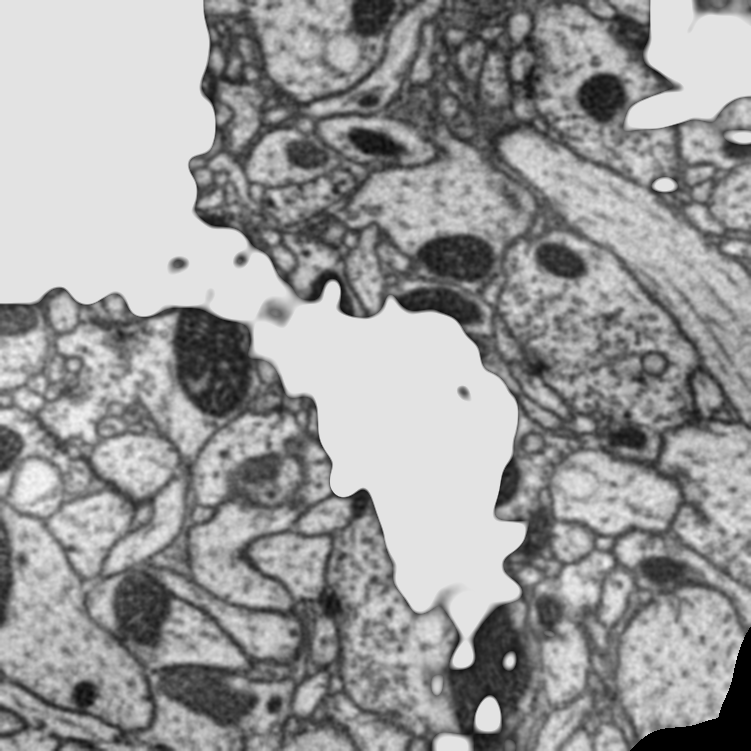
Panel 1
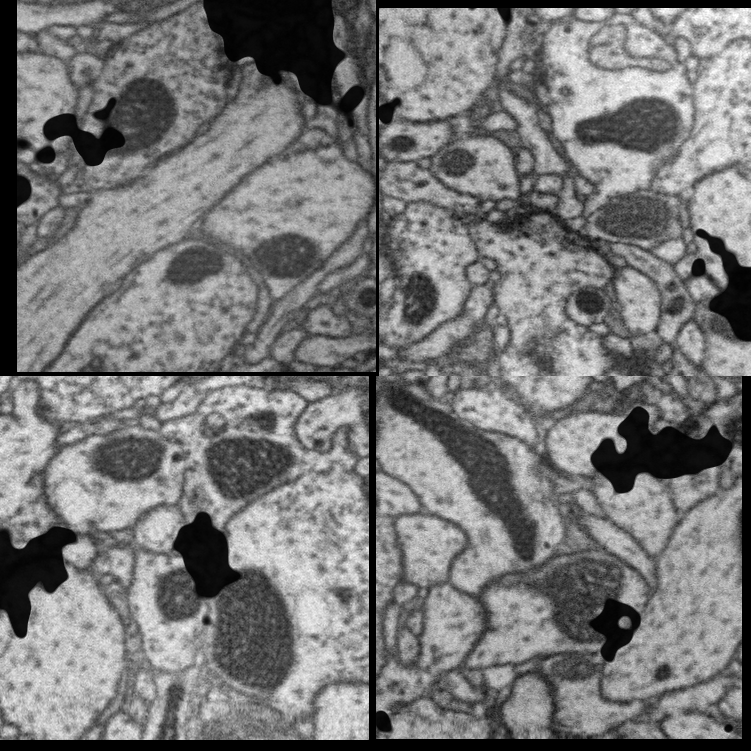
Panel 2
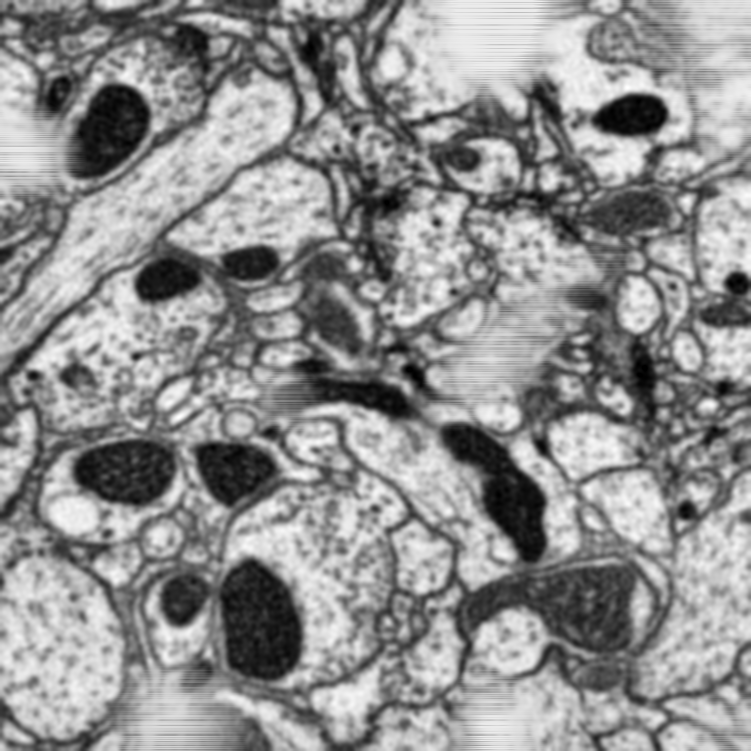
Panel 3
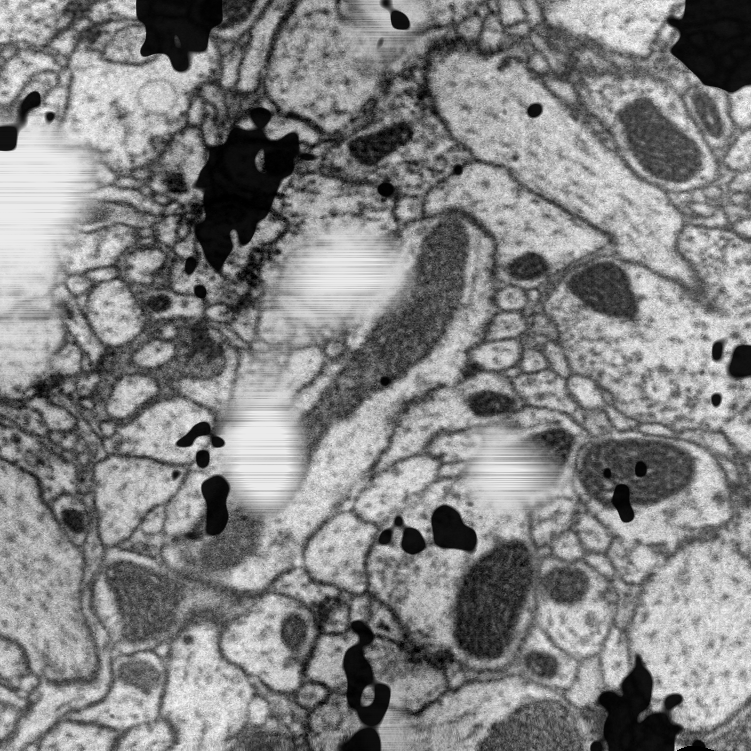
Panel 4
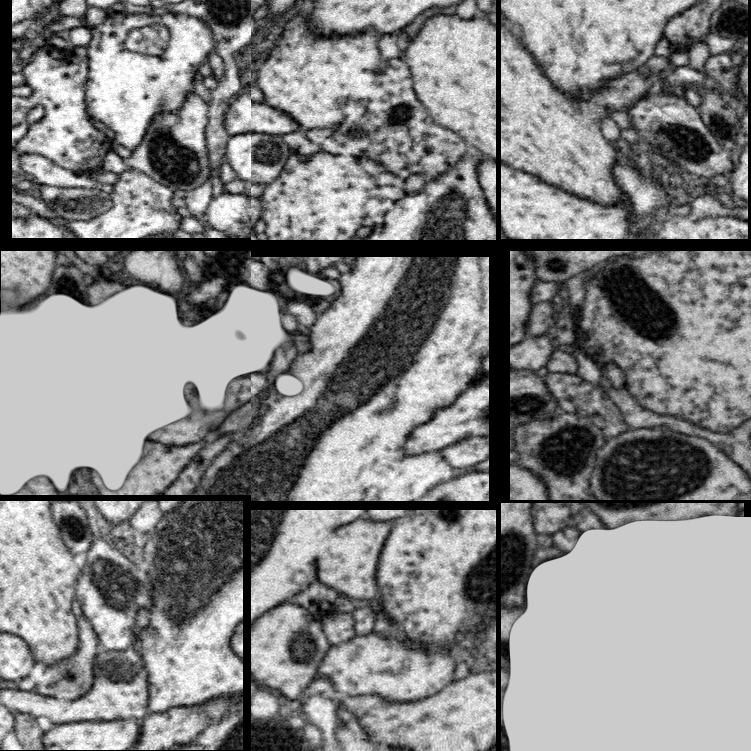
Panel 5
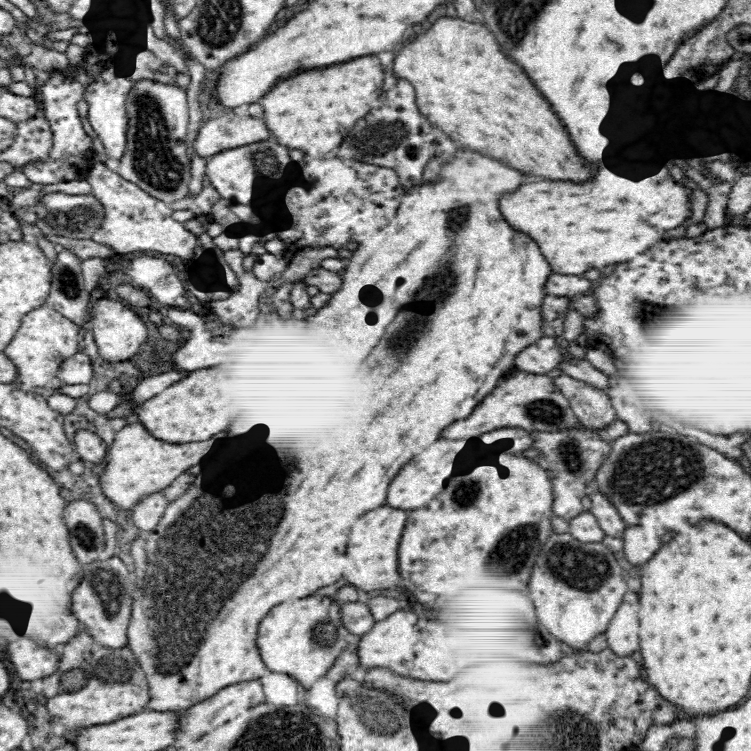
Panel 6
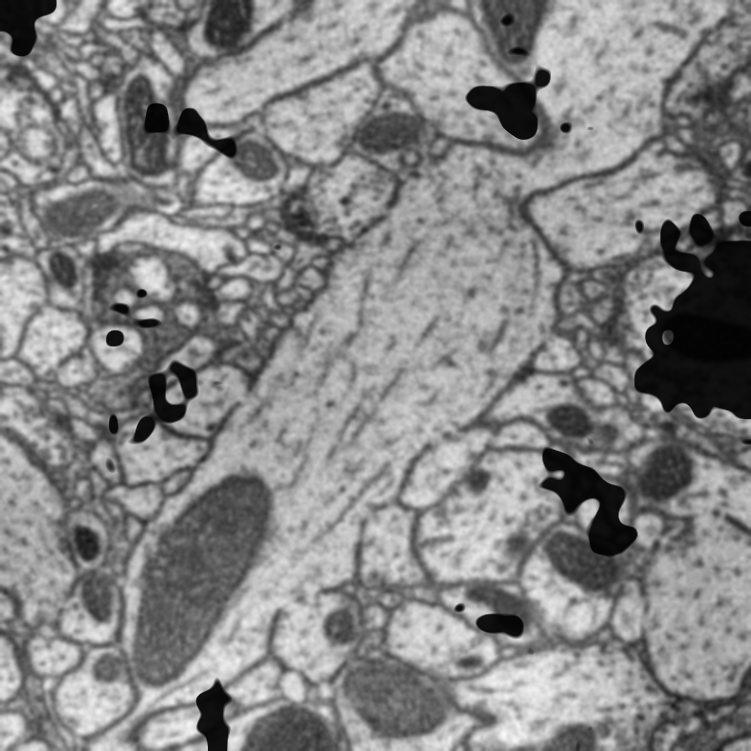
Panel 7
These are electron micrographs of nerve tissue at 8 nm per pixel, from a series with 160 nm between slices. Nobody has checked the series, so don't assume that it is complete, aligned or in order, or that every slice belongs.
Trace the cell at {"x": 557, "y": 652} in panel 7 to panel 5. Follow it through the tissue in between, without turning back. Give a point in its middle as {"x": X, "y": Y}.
{"x": 484, "y": 726}

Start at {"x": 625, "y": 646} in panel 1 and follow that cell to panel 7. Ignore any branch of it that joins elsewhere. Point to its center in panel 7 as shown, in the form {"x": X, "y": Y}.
{"x": 712, "y": 592}

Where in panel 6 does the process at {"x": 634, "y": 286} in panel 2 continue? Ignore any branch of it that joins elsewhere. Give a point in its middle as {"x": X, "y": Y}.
{"x": 119, "y": 332}

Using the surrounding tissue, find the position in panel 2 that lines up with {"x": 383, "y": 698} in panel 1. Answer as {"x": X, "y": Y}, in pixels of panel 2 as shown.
{"x": 360, "y": 686}

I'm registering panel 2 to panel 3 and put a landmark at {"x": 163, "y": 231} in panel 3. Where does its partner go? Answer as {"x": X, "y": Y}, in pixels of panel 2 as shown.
{"x": 180, "y": 227}

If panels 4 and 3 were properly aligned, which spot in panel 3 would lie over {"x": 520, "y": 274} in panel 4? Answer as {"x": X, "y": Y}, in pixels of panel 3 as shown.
{"x": 230, "y": 274}

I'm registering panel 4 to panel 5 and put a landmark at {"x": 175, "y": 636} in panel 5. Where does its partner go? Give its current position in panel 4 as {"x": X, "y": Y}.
{"x": 182, "y": 637}

